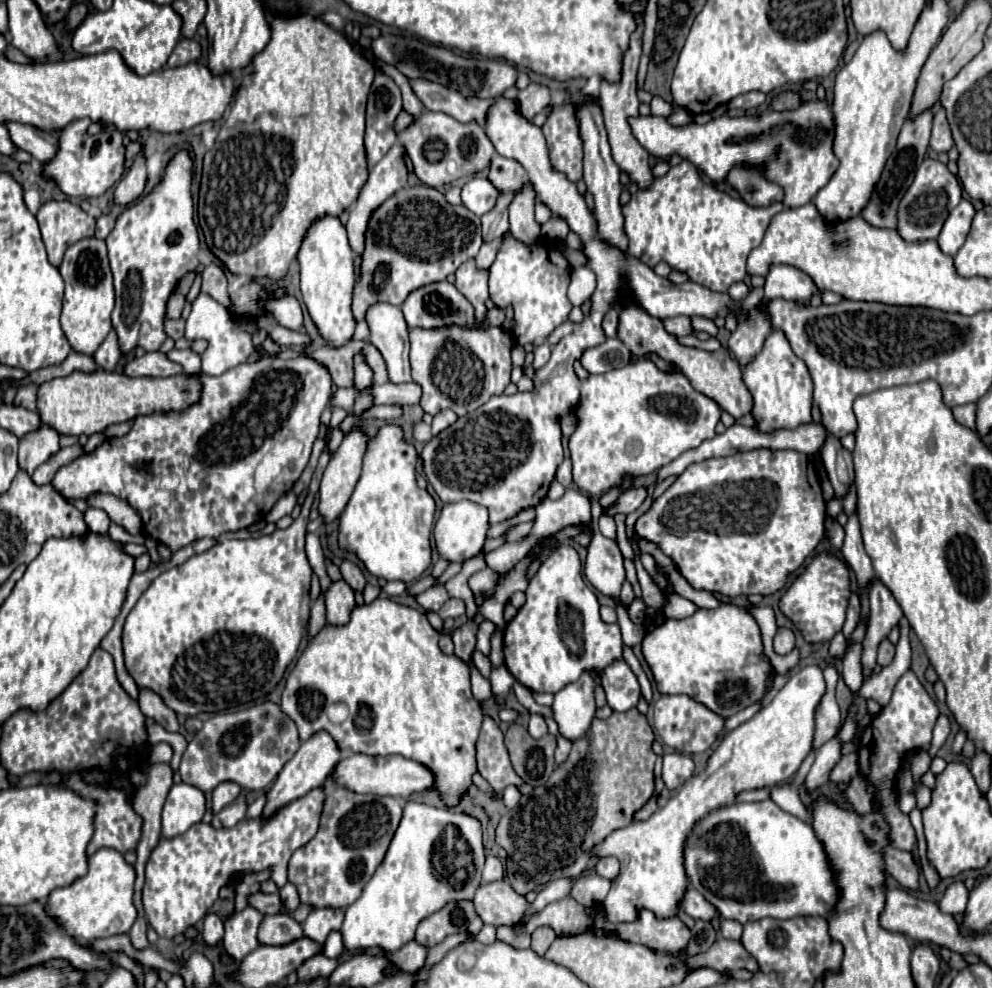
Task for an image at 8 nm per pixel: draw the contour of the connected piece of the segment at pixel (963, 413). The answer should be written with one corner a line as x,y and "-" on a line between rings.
968,403
968,405
954,407
952,413
954,413
954,419
956,419
960,425
976,431
976,403

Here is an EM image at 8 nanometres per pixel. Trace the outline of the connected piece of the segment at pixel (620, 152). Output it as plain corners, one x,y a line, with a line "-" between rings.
640,11
634,13
634,21
636,21
636,31
630,35
630,45
622,53
622,77
616,83
602,79
602,83
600,83
600,107
604,111
604,123
606,123
606,131
608,131
610,147
612,147
612,157
614,157
616,165
620,167
620,171
628,173
630,181
638,183
640,189
648,189
654,181
652,167
648,163
650,155
632,137
632,131
628,129
628,121
626,121
628,117
638,115
638,105
640,105
640,101
636,97
636,77
638,77
638,65
640,65
640,57
642,57
642,33
644,33
644,17

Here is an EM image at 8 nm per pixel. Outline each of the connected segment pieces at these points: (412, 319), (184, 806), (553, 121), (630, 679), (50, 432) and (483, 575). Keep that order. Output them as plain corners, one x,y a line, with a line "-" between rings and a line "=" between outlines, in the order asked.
448,281
430,283
412,291
402,303
402,313
410,329
472,323
472,305
468,305
466,297
=
174,783
162,811
162,835
176,837
202,821
206,811
204,793
188,783
=
554,105
548,121
542,125
550,161
554,169
568,175
570,181
582,177
582,141
576,129
576,117
572,117
570,105
=
616,659
602,671
600,685
614,711
634,709
640,701
640,683
624,659
=
40,423
36,431
30,431
20,439
20,455
18,455
20,469
32,473
38,465
42,465
48,457
52,457
56,449
60,449
58,431
46,423
=
490,567
474,573
470,579
468,579
468,585
472,589
474,595
484,595
486,591
494,589
496,587
496,581
498,581
498,573
492,571

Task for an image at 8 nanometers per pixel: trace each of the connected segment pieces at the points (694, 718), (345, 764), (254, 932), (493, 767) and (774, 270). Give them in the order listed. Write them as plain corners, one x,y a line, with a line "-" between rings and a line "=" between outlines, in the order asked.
662,695
654,703
654,729
662,737
662,741
676,751
682,753
702,753
706,751
716,739
724,737
724,719
716,717
710,709
704,709
698,701
684,697
684,695
=
356,753
352,757
340,759
336,765
336,781
352,791
358,793
374,793
374,795
390,795
390,797
410,797
412,793
430,793
436,789
434,773
412,759
402,755
388,755
388,757
370,757
=
246,907
242,913
232,915
224,927
224,949
230,957
234,959
244,959
250,951
254,951
254,947
258,947
258,927
262,923
264,915
254,909
254,907
=
486,717
482,723
480,739
476,743
476,753
478,753
476,755
478,771
490,783
492,789
504,791
508,785
522,783
510,765
502,731
490,717
=
770,265
764,289
766,299
782,297
790,301
808,301
816,291
816,285
804,271
790,265

